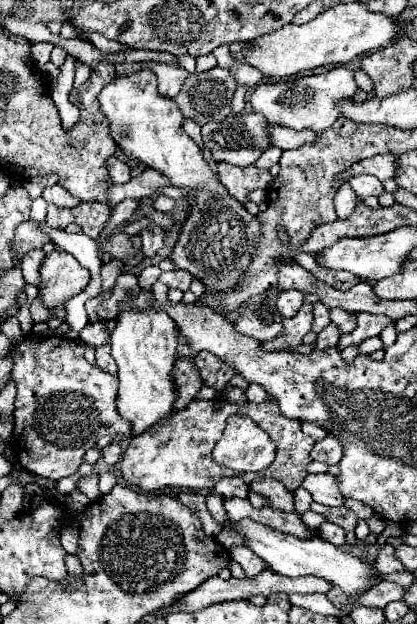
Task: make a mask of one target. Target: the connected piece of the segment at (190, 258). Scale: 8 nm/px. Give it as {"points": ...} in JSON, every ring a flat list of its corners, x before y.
{"points":[[143,69,129,77,117,77,99,95,101,111,107,115,113,139,127,157,143,161,147,167,159,171,171,185,183,189,189,201,187,217,181,223,179,239,169,255,169,261,189,271,209,291,229,295,249,279,249,259,261,241,261,223,237,199,225,191,223,183,203,159,199,145,183,131,183,113,173,99,157,93,157,77]]}

